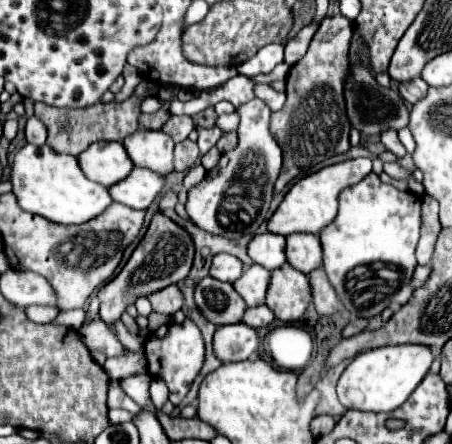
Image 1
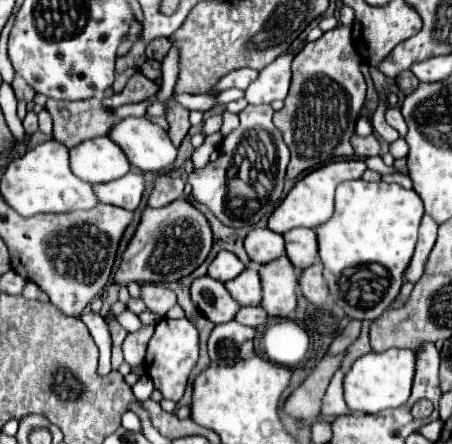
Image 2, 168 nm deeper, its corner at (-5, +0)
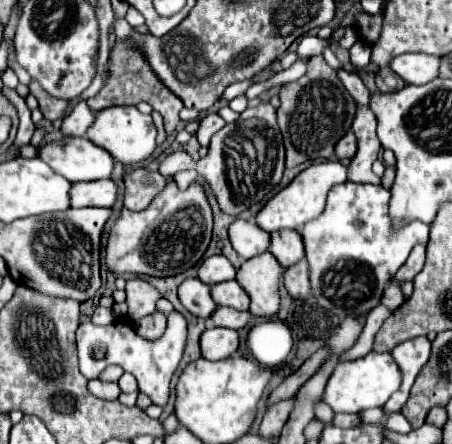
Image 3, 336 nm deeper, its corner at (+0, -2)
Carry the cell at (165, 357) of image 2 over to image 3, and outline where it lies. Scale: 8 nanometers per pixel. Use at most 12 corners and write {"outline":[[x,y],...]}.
{"outline":[[168,314],[162,338],[134,334],[126,318],[76,330],[80,372],[110,364],[134,374],[140,392],[166,406],[188,324]]}

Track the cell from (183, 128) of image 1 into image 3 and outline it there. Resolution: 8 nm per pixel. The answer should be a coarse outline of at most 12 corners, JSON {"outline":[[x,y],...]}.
{"outline":[[122,42],[110,52],[108,80],[90,110],[136,106],[162,114],[176,132],[184,104],[150,74],[146,60]]}

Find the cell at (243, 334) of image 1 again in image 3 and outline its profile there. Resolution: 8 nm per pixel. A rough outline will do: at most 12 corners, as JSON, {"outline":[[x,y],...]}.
{"outline":[[230,328],[202,332],[202,358],[224,360],[240,346]]}

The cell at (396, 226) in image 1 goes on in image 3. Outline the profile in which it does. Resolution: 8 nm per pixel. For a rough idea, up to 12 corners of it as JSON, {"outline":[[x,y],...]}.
{"outline":[[332,186],[302,230],[312,292],[378,306],[428,226],[394,228],[386,188]]}

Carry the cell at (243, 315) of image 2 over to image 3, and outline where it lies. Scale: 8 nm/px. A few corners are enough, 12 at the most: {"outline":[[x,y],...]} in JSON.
{"outline":[[218,308],[212,322],[216,326],[242,330],[252,314],[234,308]]}

